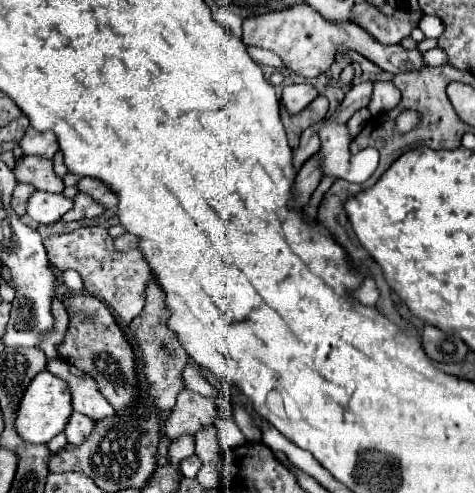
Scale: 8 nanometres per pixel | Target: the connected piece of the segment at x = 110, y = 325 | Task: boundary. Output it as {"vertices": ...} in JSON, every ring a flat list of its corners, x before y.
{"vertices":[[77,294,65,298,63,306,69,314,69,326,63,342,57,346,59,356,71,362,73,366,77,366,79,370,83,370,85,374,89,374,97,382,99,392,115,410,129,408,137,398,133,350,127,344,127,338,117,326,107,304,103,304,99,298,93,298,89,294]]}

